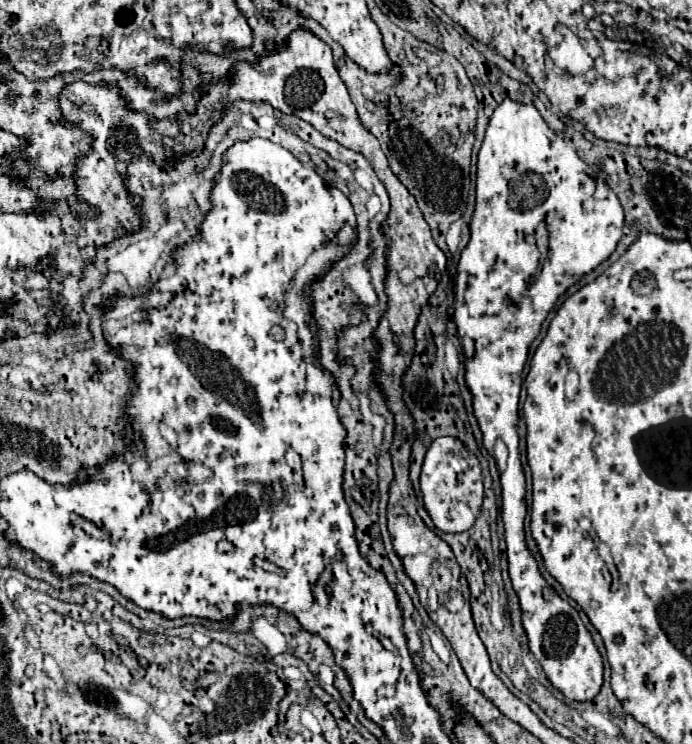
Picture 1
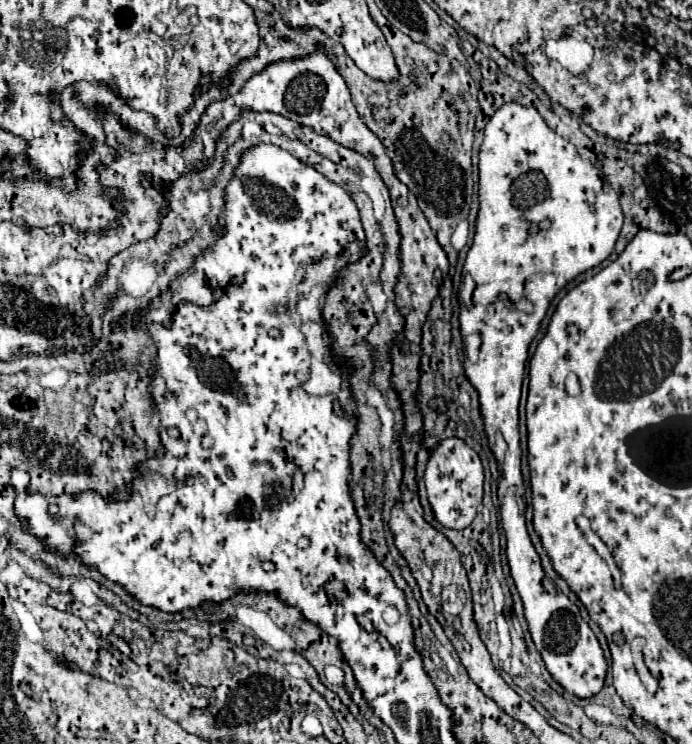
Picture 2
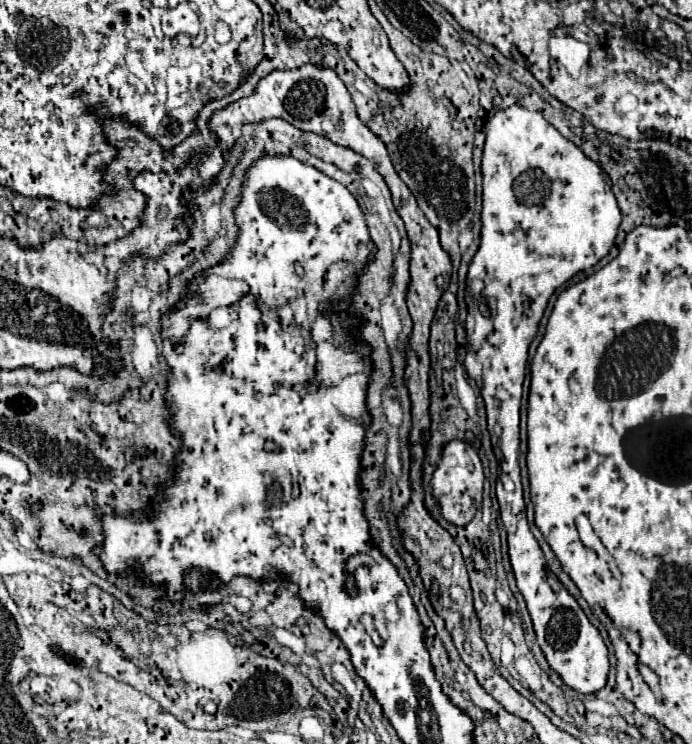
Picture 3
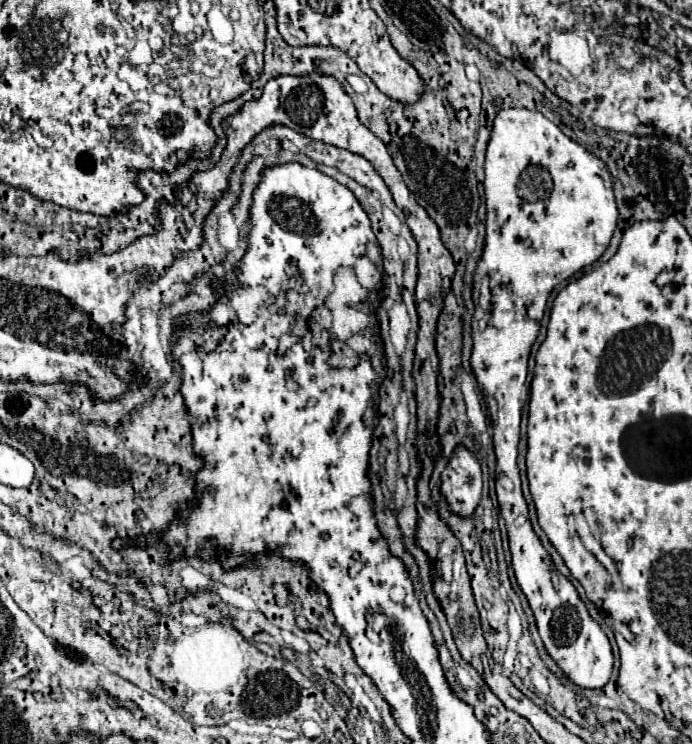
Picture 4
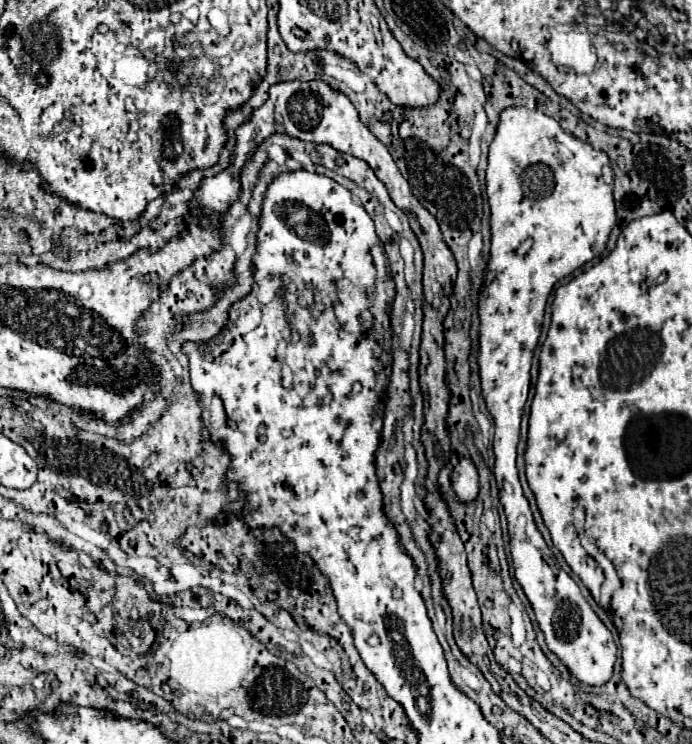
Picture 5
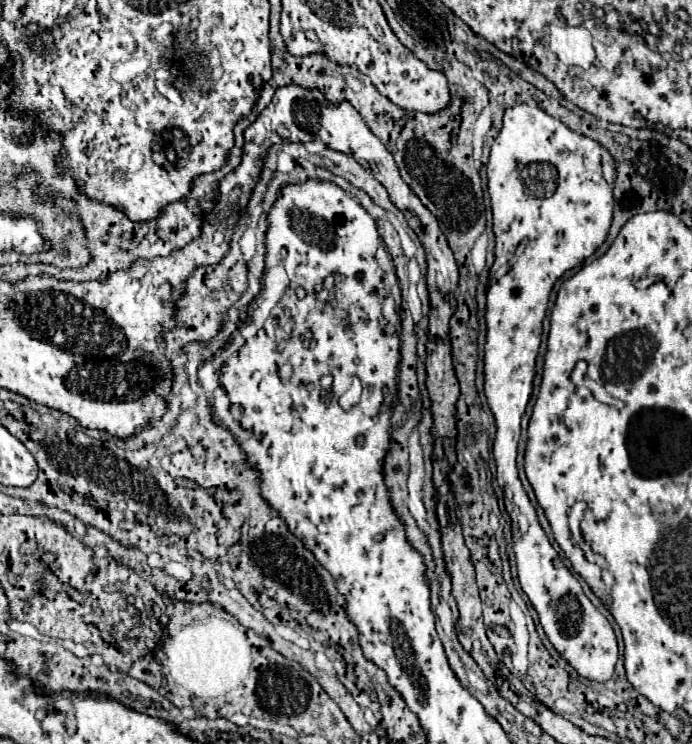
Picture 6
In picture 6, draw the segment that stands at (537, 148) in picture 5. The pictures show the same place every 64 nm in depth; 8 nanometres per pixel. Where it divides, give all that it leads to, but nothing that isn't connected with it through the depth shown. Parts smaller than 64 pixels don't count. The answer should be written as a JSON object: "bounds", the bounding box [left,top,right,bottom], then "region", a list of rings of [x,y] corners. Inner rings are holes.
{"bounds":[484,104,618,682],"region":[[[518,104],[504,112],[504,126],[496,136],[490,160],[488,160],[488,194],[494,216],[494,266],[492,270],[506,268],[504,274],[488,286],[486,292],[486,344],[484,344],[484,394],[488,406],[496,418],[496,481],[504,490],[504,506],[512,520],[512,550],[516,556],[518,582],[528,596],[530,604],[538,612],[540,626],[544,628],[550,644],[556,652],[582,676],[594,682],[606,682],[612,678],[614,664],[618,660],[618,644],[608,620],[594,608],[594,604],[582,592],[578,580],[560,562],[558,552],[550,546],[544,530],[538,524],[536,510],[530,504],[516,470],[516,446],[520,440],[521,420],[532,394],[534,364],[542,336],[542,320],[546,316],[548,298],[556,280],[590,258],[606,240],[612,224],[612,188],[616,178],[614,158],[598,142],[566,128],[560,120],[548,116],[540,108]]]}

